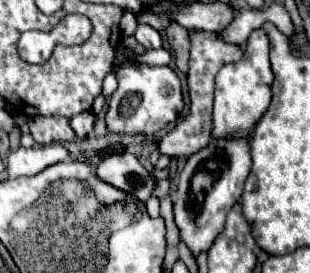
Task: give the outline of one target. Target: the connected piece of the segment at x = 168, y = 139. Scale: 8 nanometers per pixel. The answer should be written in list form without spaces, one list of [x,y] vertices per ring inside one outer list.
[[[189,30],[189,40],[191,40],[191,58],[189,58],[189,114],[185,120],[179,120],[173,130],[169,130],[163,140],[158,143],[158,151],[161,155],[177,160],[187,160],[201,148],[205,148],[211,140],[212,112],[215,90],[215,74],[219,70],[219,64],[229,64],[237,62],[243,58],[243,50],[239,44],[229,44],[225,42],[217,32],[199,32],[199,30]]]

